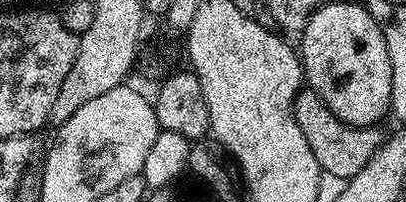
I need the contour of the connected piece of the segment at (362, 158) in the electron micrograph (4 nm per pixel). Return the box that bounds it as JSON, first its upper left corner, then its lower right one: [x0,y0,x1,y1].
[291,89,384,179]

